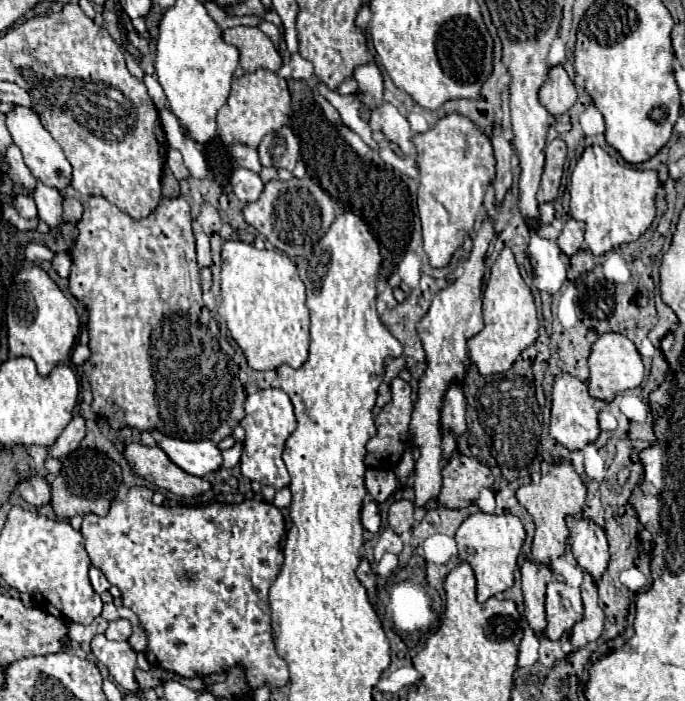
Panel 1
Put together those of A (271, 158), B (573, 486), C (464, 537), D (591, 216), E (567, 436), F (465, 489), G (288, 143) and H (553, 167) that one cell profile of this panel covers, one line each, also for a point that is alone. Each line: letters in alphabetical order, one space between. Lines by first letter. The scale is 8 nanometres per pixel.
A G
B
C
D
E
F
H

